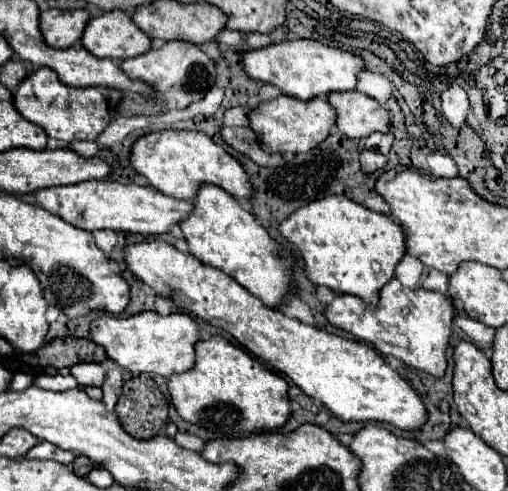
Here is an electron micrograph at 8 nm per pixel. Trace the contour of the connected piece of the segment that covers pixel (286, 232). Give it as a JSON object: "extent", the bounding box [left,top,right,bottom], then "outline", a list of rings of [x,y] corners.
{"extent":[279,196,405,304],"outline":[[[327,196],[295,210],[279,224],[279,234],[299,254],[305,276],[313,284],[359,296],[367,304],[379,300],[379,290],[395,276],[395,266],[405,254],[405,236],[387,214],[367,210],[347,196]]]}

